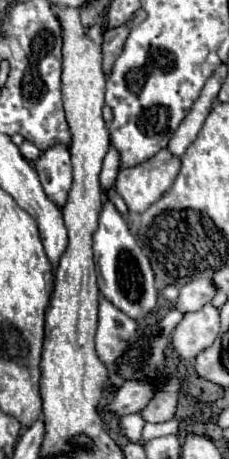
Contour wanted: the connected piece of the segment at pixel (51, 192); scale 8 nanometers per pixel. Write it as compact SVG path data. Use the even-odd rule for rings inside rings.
M57 144L43 152L35 162L35 170L47 198L63 208L71 188L71 158L67 154L67 148Z

